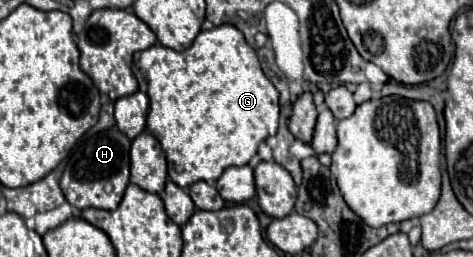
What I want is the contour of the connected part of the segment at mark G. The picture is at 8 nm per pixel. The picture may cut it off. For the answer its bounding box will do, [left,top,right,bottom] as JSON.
[133,24,279,188]

